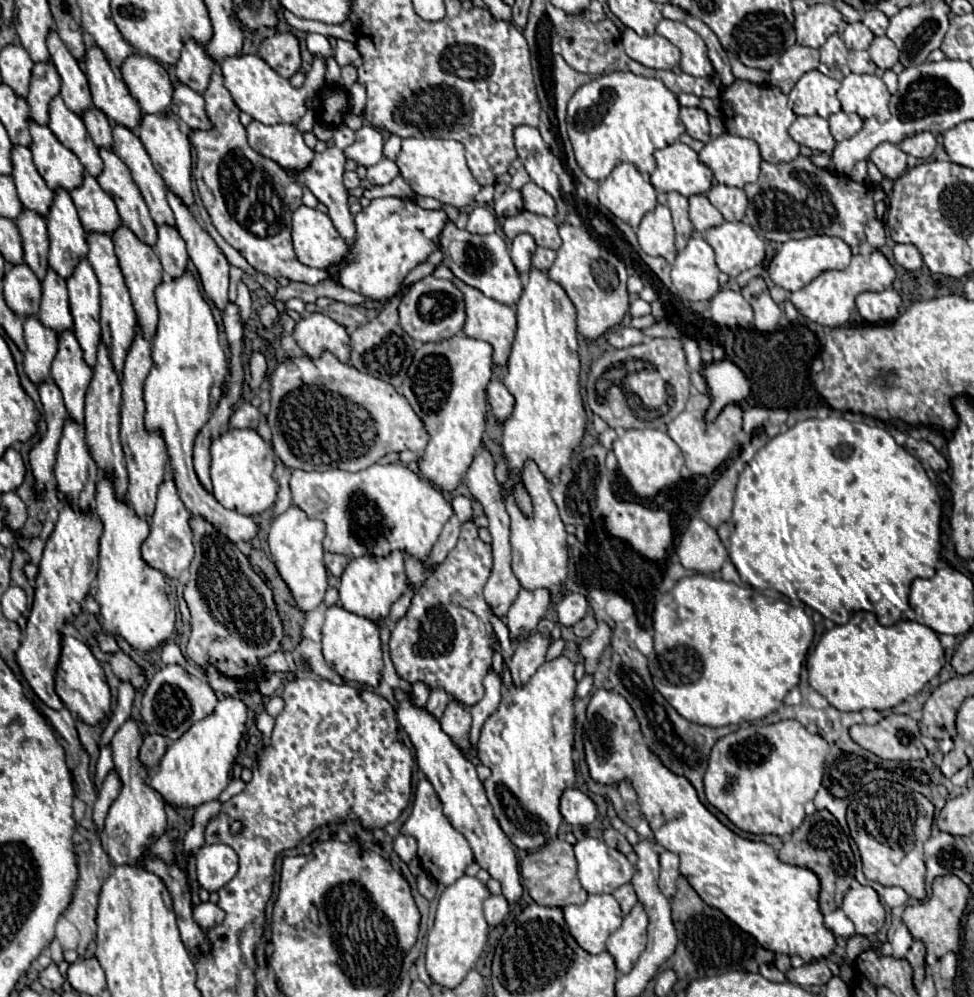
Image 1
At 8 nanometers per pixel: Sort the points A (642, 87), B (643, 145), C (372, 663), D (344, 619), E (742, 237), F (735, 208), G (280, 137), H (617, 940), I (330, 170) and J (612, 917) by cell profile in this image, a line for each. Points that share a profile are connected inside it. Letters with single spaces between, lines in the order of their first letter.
A B
C D
E
F
G
H
I
J

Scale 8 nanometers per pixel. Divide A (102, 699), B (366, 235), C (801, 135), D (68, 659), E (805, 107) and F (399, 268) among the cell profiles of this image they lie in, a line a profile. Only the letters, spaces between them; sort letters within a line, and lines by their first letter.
A D
B F
C
E

